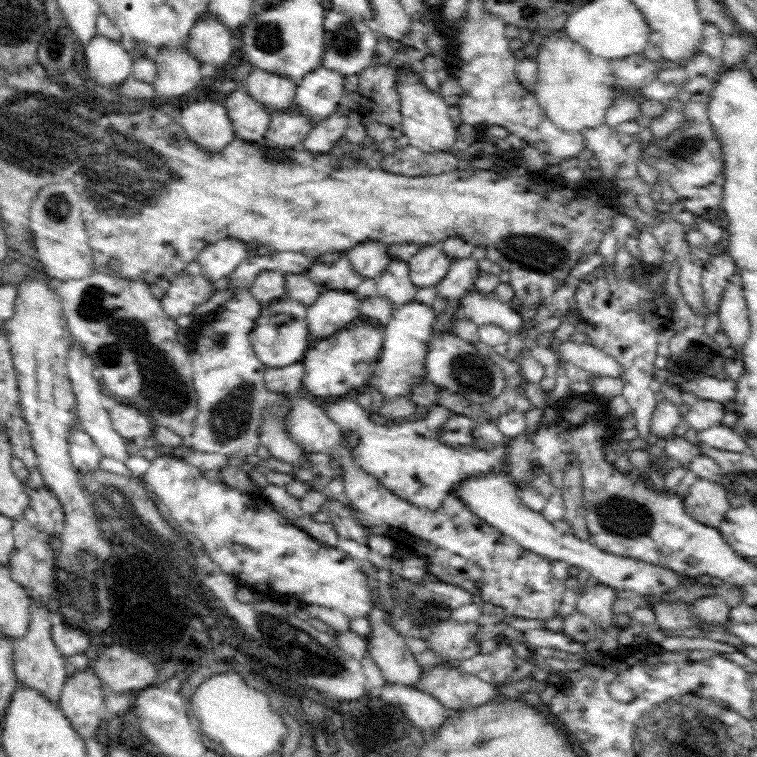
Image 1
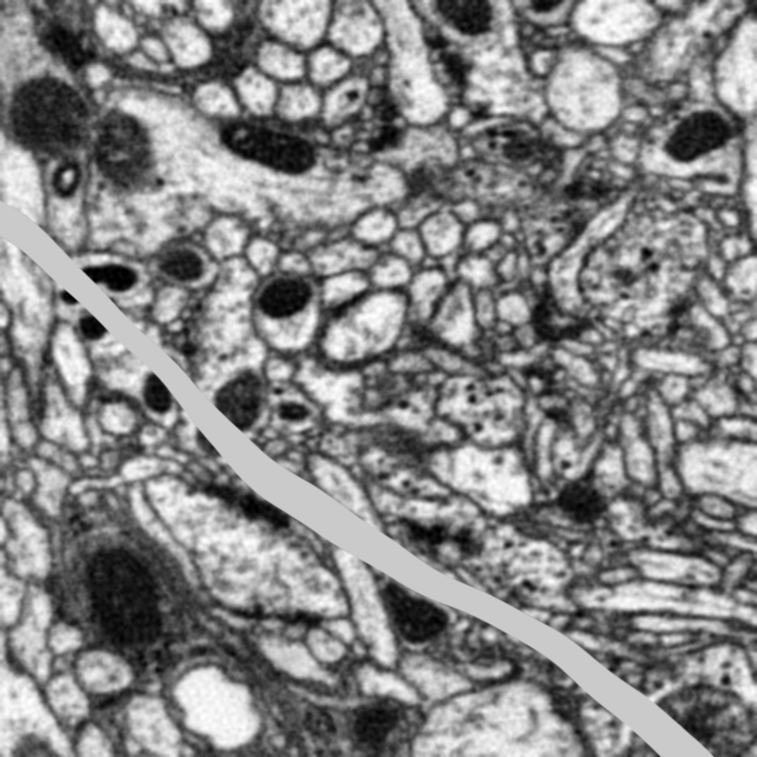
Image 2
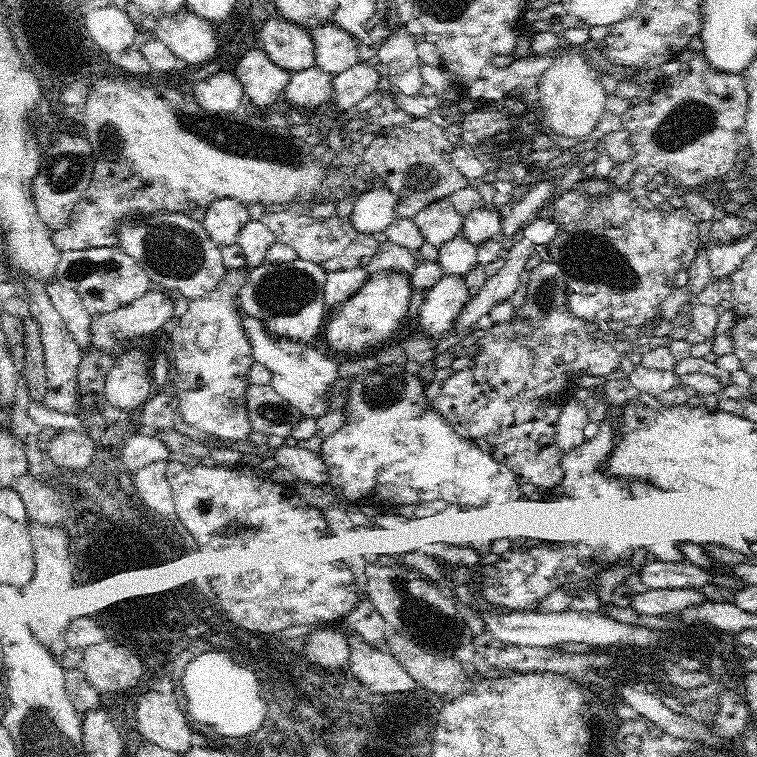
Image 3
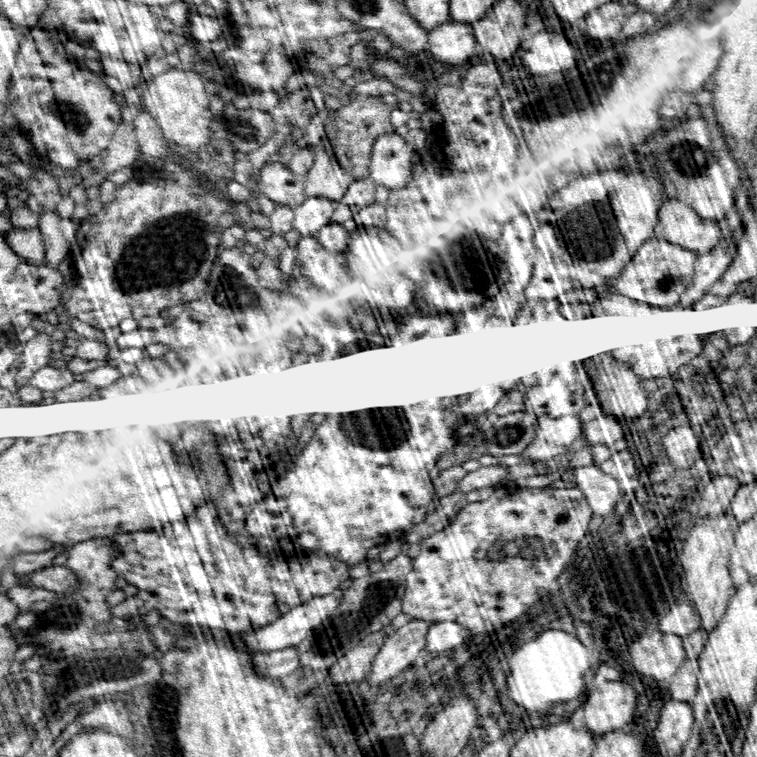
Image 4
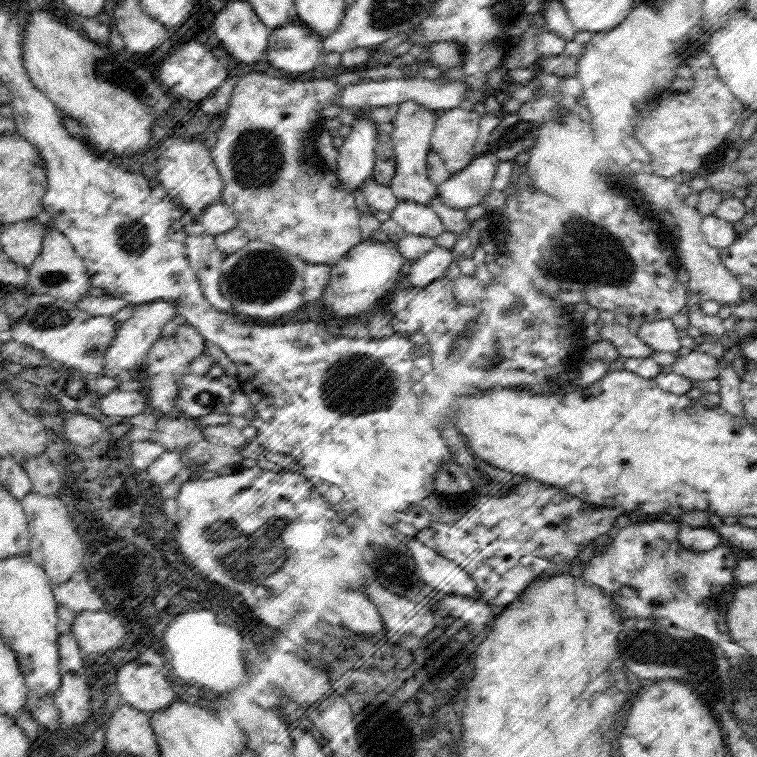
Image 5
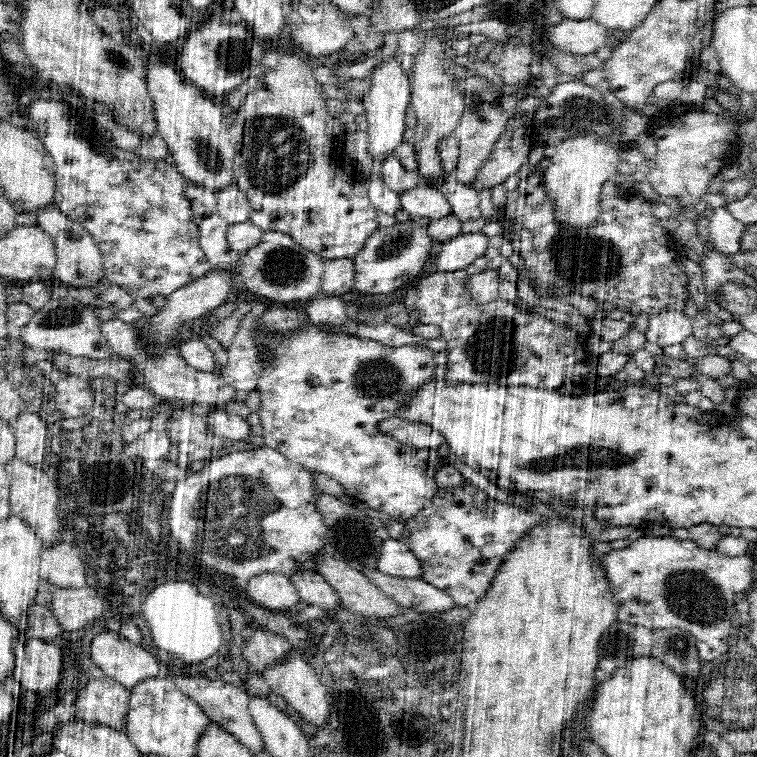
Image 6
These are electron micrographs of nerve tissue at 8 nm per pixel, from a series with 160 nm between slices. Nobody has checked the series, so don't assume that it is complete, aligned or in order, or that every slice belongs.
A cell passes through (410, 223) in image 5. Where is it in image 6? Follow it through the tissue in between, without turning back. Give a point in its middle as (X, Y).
(427, 201)

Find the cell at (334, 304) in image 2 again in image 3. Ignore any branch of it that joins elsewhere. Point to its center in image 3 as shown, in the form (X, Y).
(341, 286)

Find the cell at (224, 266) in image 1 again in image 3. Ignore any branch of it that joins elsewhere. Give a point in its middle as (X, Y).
(224, 221)

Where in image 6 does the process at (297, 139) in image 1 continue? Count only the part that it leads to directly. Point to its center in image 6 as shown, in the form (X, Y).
(316, 28)

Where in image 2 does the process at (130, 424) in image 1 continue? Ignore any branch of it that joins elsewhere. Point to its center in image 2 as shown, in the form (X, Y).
(117, 418)

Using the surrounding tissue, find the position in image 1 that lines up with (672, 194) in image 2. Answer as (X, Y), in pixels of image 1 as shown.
(663, 205)

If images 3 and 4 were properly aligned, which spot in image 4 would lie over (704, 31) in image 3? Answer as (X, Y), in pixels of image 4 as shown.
(45, 15)

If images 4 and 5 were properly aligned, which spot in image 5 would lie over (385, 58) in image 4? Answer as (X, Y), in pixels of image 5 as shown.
(355, 80)

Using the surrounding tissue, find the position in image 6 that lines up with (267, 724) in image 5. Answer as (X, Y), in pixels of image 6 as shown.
(247, 724)

